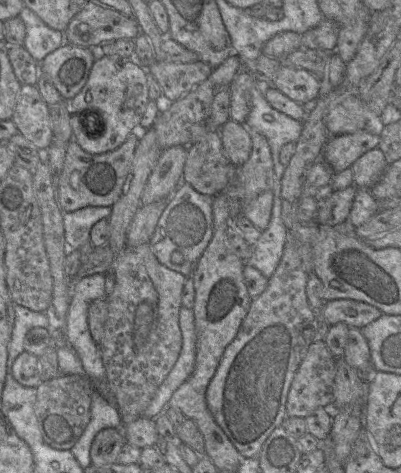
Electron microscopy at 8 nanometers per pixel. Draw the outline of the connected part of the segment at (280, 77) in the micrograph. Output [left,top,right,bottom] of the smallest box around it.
[273,64,322,107]

